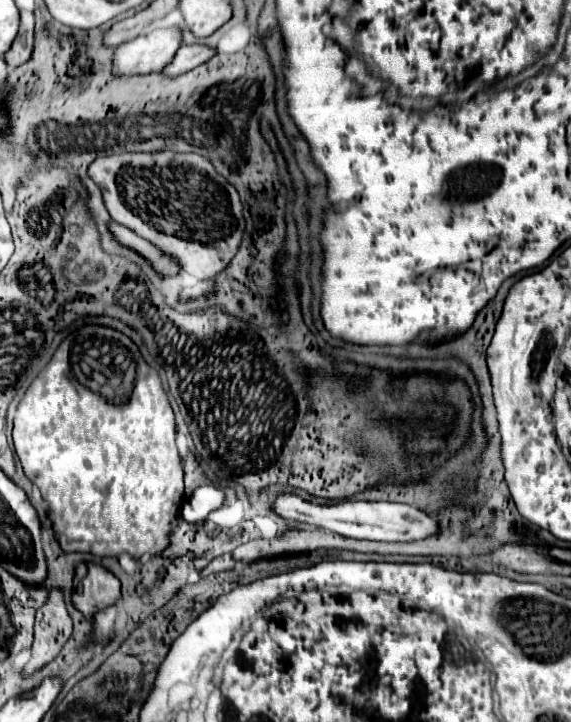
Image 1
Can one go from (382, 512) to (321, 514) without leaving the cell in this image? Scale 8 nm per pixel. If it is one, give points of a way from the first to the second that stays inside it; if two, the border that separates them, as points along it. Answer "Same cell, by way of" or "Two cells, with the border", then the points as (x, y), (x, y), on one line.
Same cell, by way of (351, 513)

